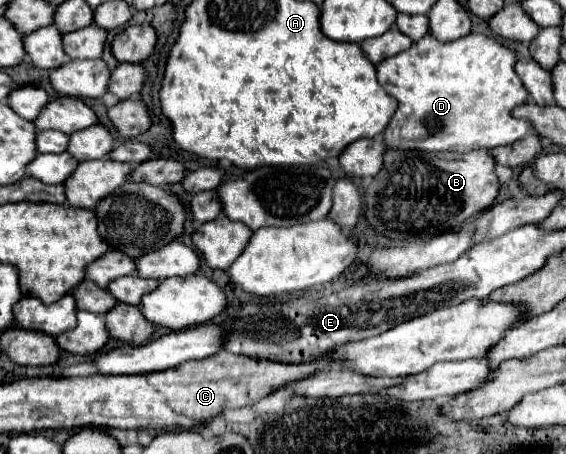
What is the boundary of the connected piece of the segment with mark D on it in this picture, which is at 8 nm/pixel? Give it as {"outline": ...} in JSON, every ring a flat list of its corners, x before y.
{"outline":[[476,33,454,43,440,43,426,35,410,49,378,63,378,83,398,101,398,109,384,129,386,147,468,153,522,139,532,125,510,115,516,105,526,101,526,89,514,73,514,63,514,53,500,41]]}

